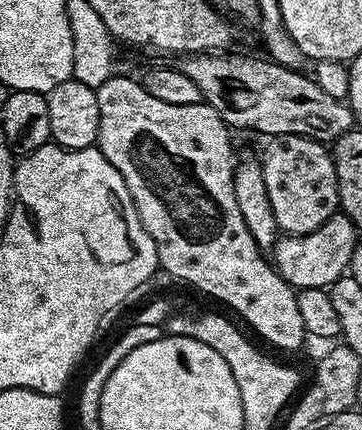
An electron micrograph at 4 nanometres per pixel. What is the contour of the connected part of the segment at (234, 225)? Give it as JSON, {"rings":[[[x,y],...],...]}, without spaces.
{"rings":[[[119,73],[112,74],[110,79],[97,87],[97,92],[98,104],[100,105],[100,129],[98,130],[96,146],[99,151],[104,153],[104,157],[108,157],[108,161],[117,169],[120,177],[124,177],[124,185],[128,185],[128,193],[136,205],[136,213],[140,217],[142,228],[150,234],[156,245],[161,270],[163,272],[166,270],[172,278],[183,279],[184,282],[191,283],[196,290],[203,291],[204,294],[211,295],[212,298],[219,299],[222,303],[227,303],[235,311],[233,314],[259,340],[267,339],[272,346],[279,347],[282,351],[294,351],[302,342],[307,342],[308,336],[304,329],[304,320],[300,317],[300,305],[298,304],[295,288],[280,278],[267,256],[266,259],[262,256],[265,255],[263,248],[258,247],[252,233],[248,233],[248,225],[244,225],[244,217],[240,214],[240,205],[236,205],[236,193],[234,192],[236,158],[234,159],[234,147],[230,144],[232,131],[231,128],[226,126],[226,123],[220,117],[220,113],[216,113],[216,109],[212,109],[204,101],[192,105],[168,105],[168,101],[159,101],[157,97],[152,97],[152,93],[148,93],[148,89],[144,89],[137,78],[129,79],[128,76],[119,75]]]}

